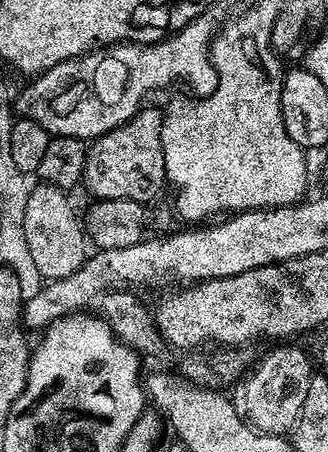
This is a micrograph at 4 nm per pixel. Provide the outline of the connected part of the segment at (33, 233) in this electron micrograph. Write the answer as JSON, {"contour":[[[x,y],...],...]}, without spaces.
{"contour":[[[39,183],[36,186],[28,192],[25,203],[25,240],[41,277],[47,281],[60,281],[74,275],[87,261],[89,241],[80,218],[77,213],[75,217],[67,202],[68,194],[55,185]]]}

